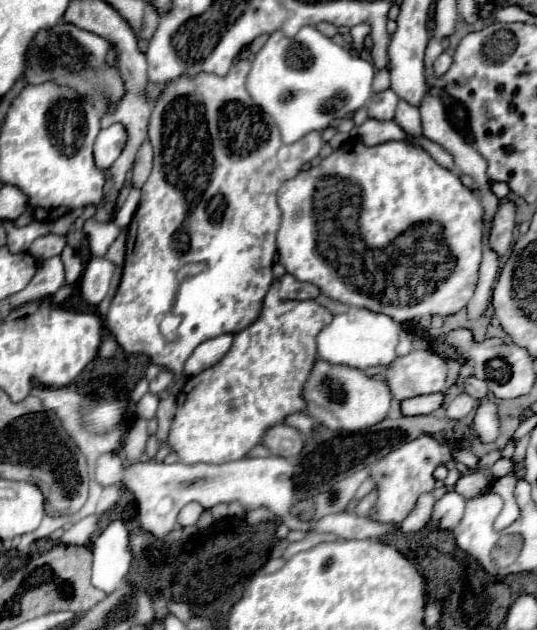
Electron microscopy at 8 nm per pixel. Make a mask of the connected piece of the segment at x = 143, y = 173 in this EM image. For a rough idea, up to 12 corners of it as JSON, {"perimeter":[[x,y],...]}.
{"perimeter":[[145,141],[135,157],[131,183],[143,187],[153,167],[153,149]]}

